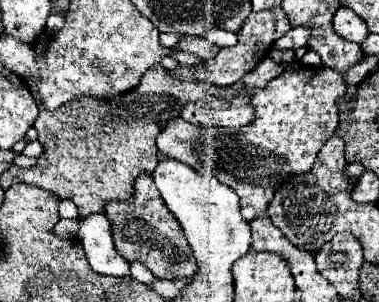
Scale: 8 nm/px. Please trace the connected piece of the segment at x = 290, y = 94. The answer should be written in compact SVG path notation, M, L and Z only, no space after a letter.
M292 62L252 98L256 106L252 124L228 132L174 118L160 132L158 150L230 186L240 198L242 216L246 222L252 222L268 210L272 196L288 176L306 174L312 168L320 148L338 128L338 98L344 96L344 92L346 82L340 72Z

